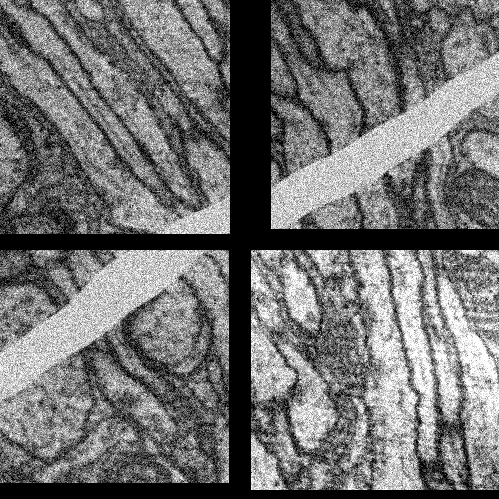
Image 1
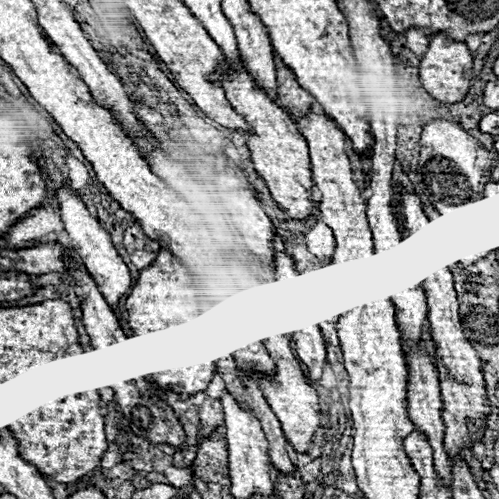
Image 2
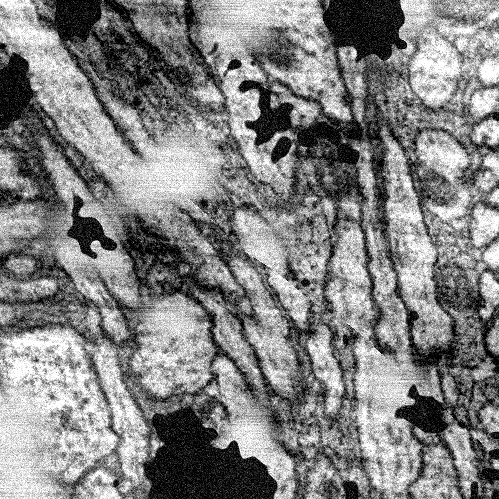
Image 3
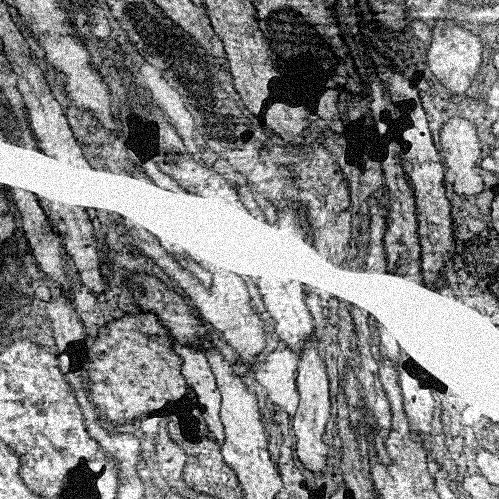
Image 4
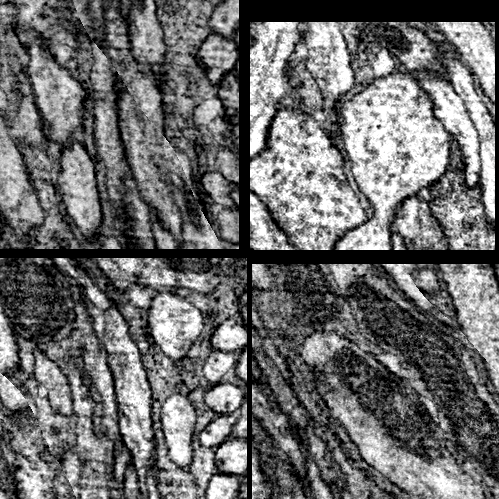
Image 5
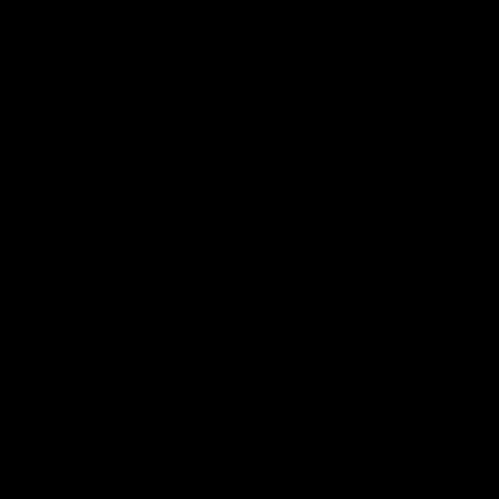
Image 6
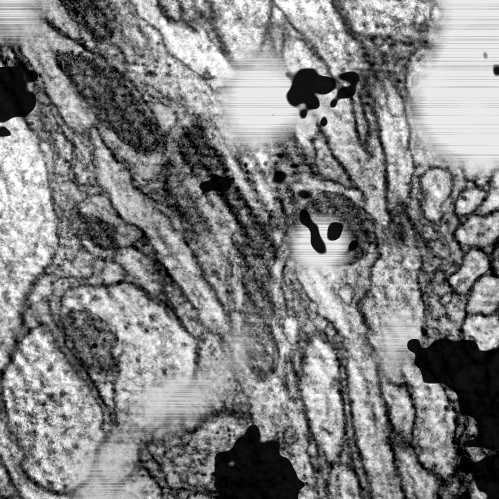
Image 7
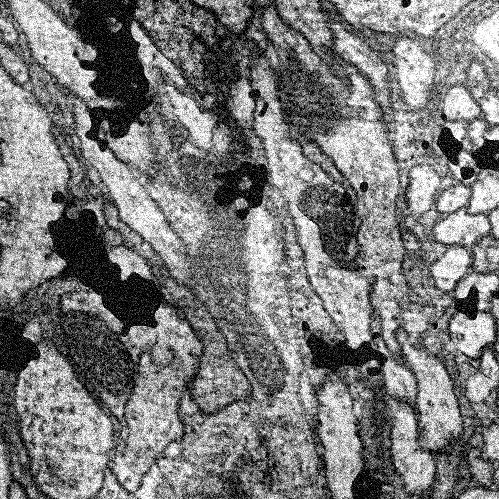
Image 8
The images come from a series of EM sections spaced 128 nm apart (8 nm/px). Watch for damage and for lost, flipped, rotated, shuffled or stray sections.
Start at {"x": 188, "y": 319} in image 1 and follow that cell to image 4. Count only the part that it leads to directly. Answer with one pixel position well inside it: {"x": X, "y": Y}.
{"x": 133, "y": 372}

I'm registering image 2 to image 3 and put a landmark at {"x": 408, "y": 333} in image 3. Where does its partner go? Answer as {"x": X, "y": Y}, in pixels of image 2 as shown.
{"x": 428, "y": 365}

